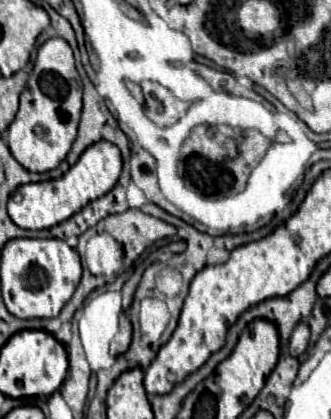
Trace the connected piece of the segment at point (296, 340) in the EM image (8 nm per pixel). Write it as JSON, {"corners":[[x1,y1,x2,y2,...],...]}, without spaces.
{"corners":[[298,323,292,337,290,337,290,343,288,343,288,351,290,355,302,355,308,347,308,339,310,339,310,329,308,325,304,323]]}

